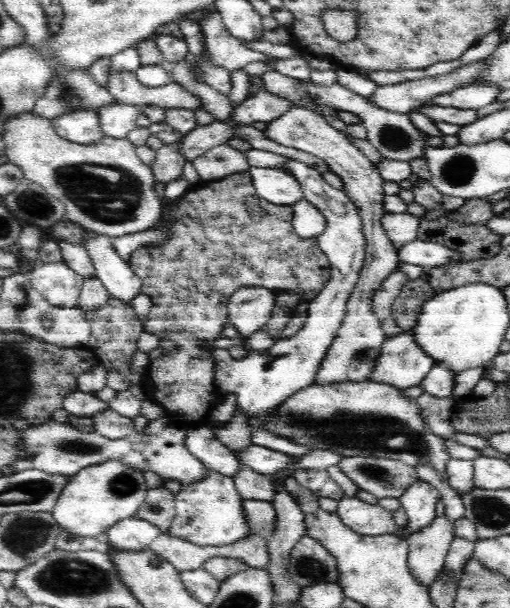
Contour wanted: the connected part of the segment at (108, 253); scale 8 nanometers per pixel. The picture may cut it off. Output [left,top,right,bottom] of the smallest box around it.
[82,235,141,305]

